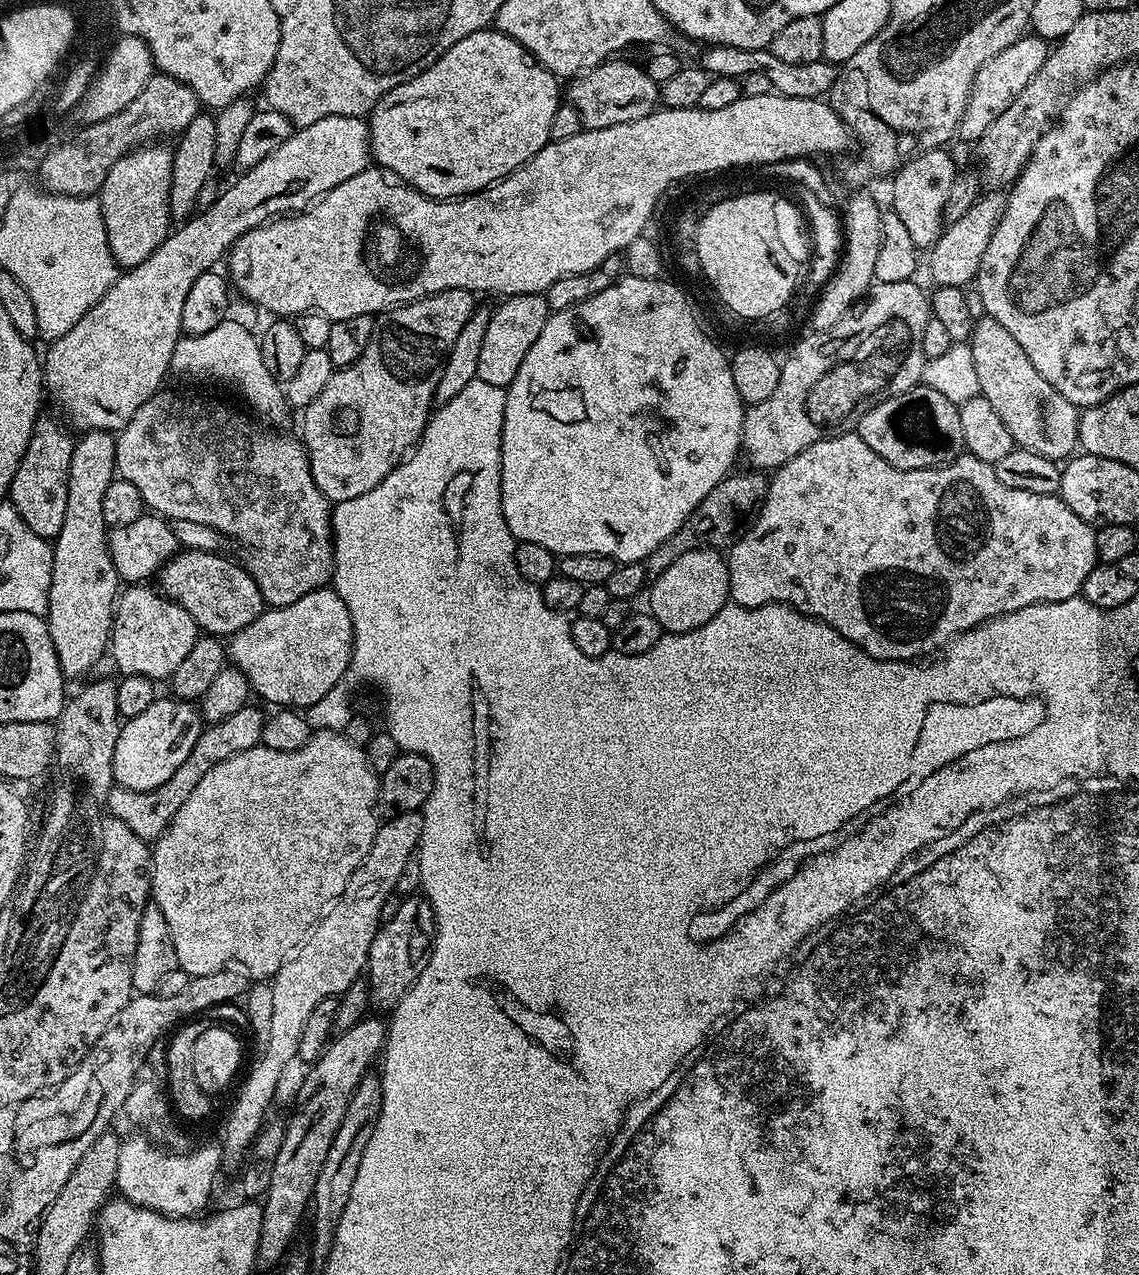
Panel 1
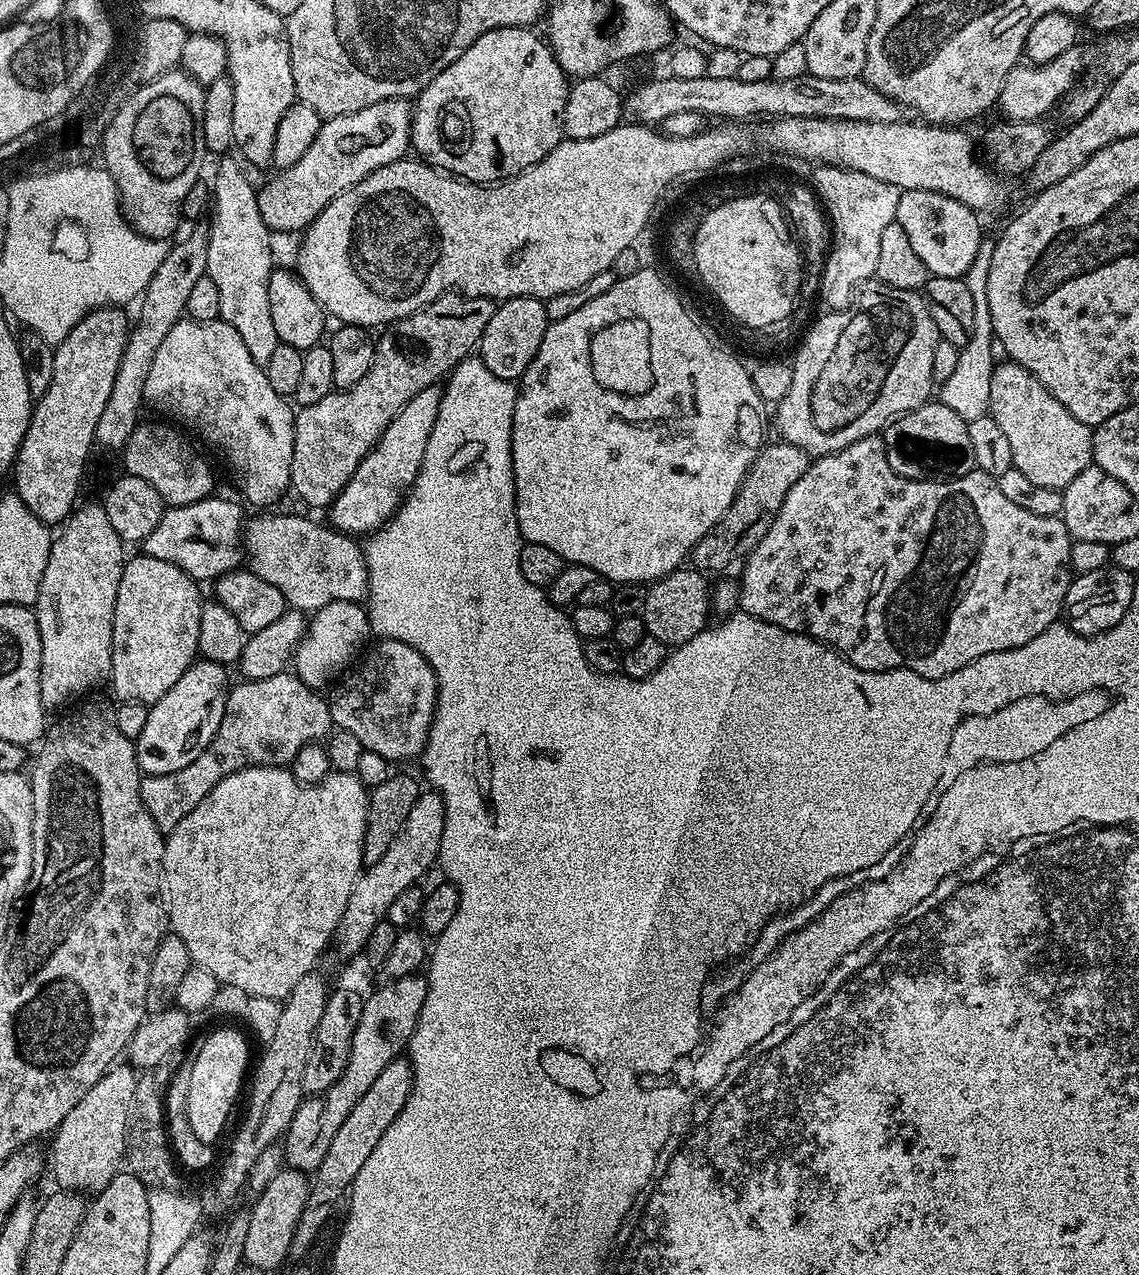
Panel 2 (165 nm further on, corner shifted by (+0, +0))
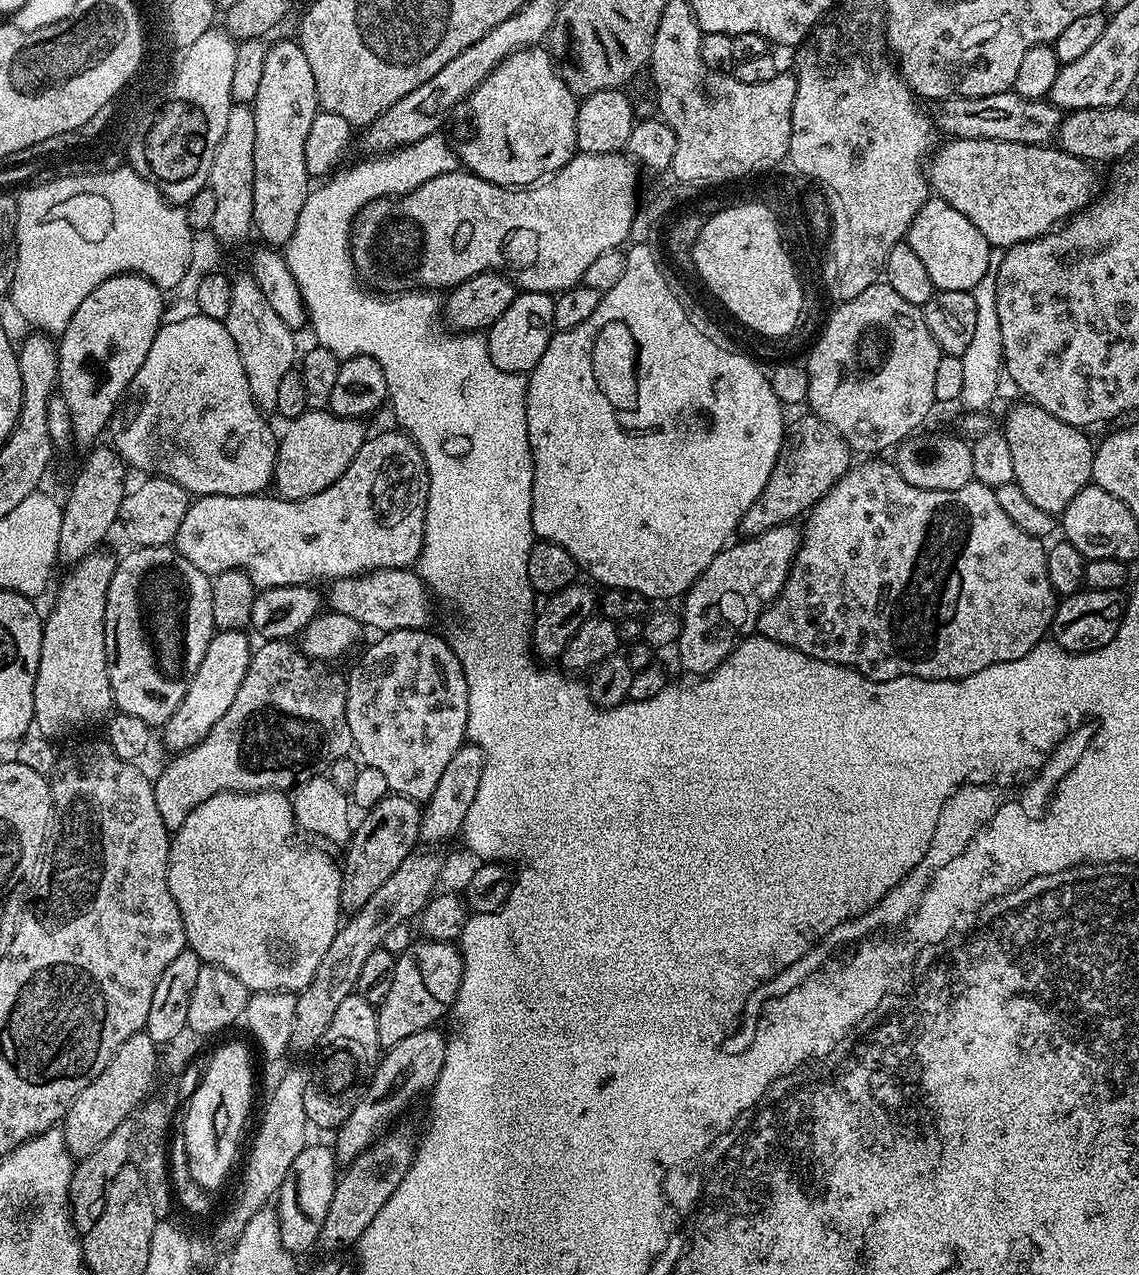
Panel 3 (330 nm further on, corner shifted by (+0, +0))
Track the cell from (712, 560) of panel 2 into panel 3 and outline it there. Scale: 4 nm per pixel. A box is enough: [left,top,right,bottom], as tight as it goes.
[738,414,854,538]

